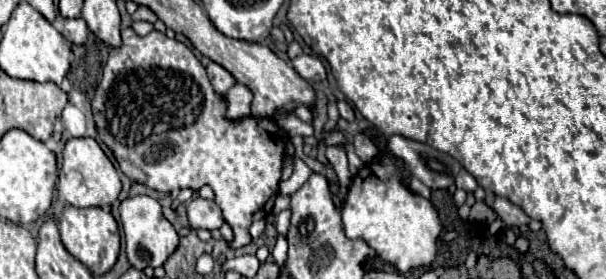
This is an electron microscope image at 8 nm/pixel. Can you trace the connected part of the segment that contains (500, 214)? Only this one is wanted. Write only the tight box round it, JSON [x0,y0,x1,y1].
[491,197,529,227]

